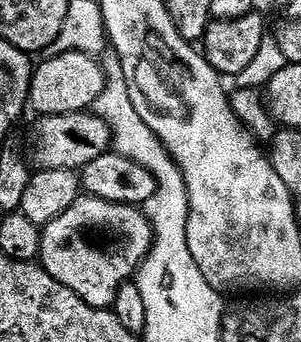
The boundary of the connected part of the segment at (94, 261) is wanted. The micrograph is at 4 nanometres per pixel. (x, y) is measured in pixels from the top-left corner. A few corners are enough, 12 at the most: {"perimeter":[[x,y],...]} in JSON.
{"perimeter":[[80,193],[41,227],[37,261],[113,306],[151,251],[139,206]]}

